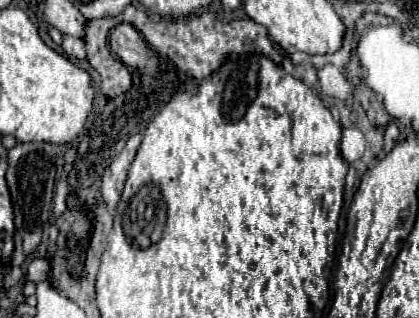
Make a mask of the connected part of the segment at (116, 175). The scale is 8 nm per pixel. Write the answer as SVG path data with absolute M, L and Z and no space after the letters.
M140 134L130 136L128 142L126 142L126 146L124 146L124 150L114 158L114 162L108 166L108 170L102 176L100 192L102 192L102 198L104 198L104 202L106 202L106 206L110 210L114 210L118 206L118 200L122 196L130 164L132 164L132 160L136 156L136 150L138 150L140 142L142 142Z

